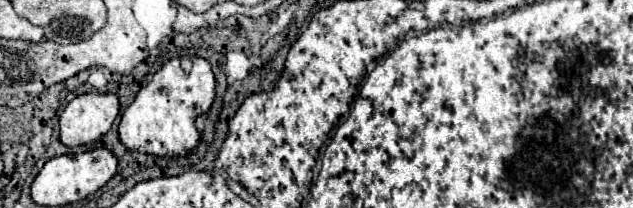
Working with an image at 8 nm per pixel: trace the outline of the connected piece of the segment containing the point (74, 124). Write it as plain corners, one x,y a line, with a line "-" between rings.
86,93
72,99
60,115
60,141
78,147
98,141
118,115
118,97
112,93

